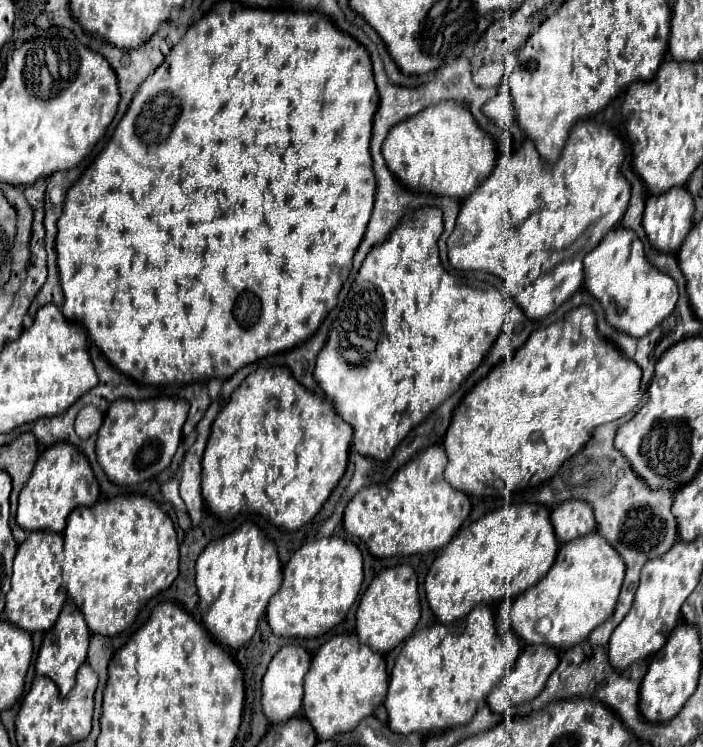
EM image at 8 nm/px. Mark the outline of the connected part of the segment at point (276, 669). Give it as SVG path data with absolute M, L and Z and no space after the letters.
M298 645L282 647L276 657L270 661L268 671L262 679L262 711L270 723L282 723L302 711L302 683L304 675L310 669L310 653Z

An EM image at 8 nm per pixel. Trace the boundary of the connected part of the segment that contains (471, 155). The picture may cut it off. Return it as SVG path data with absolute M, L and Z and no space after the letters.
M440 101L428 109L422 109L414 117L402 121L400 125L394 125L384 139L382 153L386 159L388 169L404 181L406 187L414 191L426 191L434 195L448 195L454 199L464 199L468 197L496 167L496 143L494 139L480 129L476 119L472 117L470 109L466 105L460 105L458 101Z

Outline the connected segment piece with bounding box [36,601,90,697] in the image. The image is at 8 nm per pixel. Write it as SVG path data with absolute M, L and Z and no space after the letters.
M68 601L62 607L60 617L56 619L52 631L44 637L42 647L40 647L40 653L38 653L38 659L36 659L36 673L38 675L44 675L44 677L50 677L58 685L60 697L66 697L68 695L68 691L74 685L74 677L76 677L78 667L86 661L88 639L90 639L90 631L84 625L84 617L82 617L80 609L72 601Z

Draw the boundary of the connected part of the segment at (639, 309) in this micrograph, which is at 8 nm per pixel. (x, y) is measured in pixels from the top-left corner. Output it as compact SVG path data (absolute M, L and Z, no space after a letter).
M614 227L604 241L584 259L584 287L602 303L606 321L632 337L648 335L664 317L668 317L678 301L678 287L668 273L648 263L642 241L632 229Z

